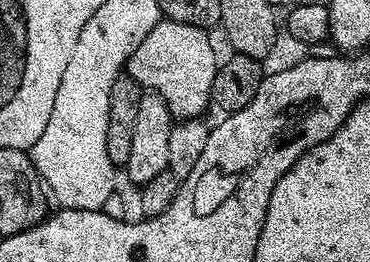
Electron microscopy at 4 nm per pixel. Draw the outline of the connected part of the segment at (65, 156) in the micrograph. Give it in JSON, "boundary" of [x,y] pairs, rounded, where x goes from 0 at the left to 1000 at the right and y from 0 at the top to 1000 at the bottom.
{"boundary":[[[286,240],[286,256],[265,256],[265,271],[254,271],[254,286],[241,286],[235,317],[222,317],[216,355],[200,351],[200,332],[189,332],[189,317],[176,317],[168,302],[162,309],[162,340],[151,340],[151,385],[141,401],[141,447],[130,447],[130,477],[119,477],[119,508],[108,508],[108,538],[97,538],[97,553],[81,561],[76,588],[84,622],[92,630],[92,649],[103,656],[111,695],[130,718],[141,760],[141,740],[146,740],[146,760],[157,771],[154,786],[159,794],[270,805],[289,786],[284,775],[308,744],[308,664],[314,664],[314,641],[308,618],[292,599],[292,401],[297,397],[297,317],[308,298],[314,298],[308,240]]]}

